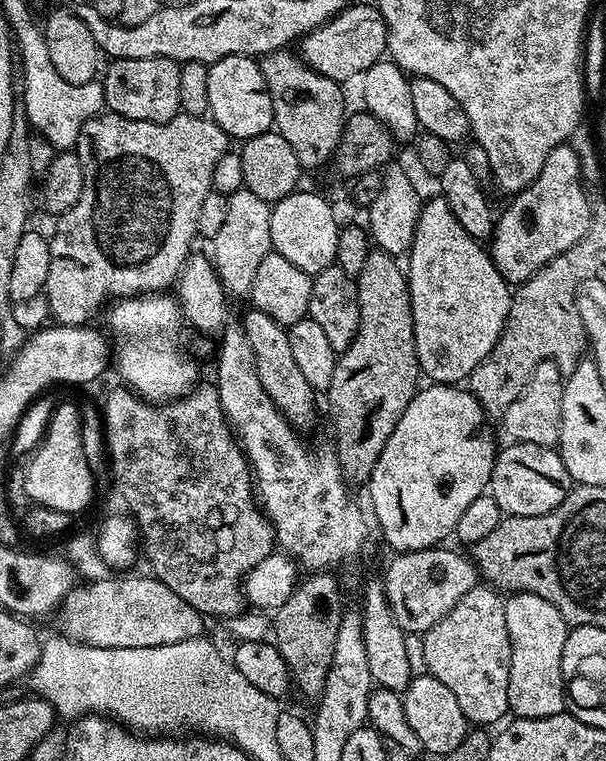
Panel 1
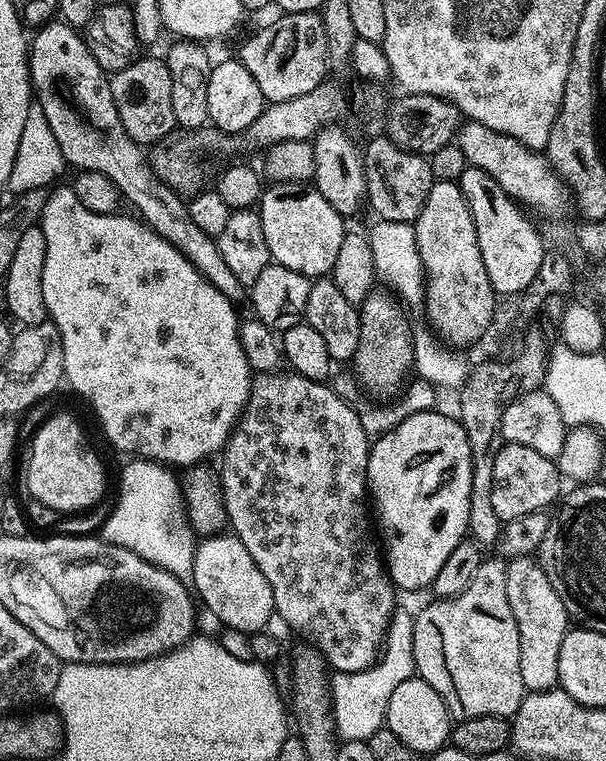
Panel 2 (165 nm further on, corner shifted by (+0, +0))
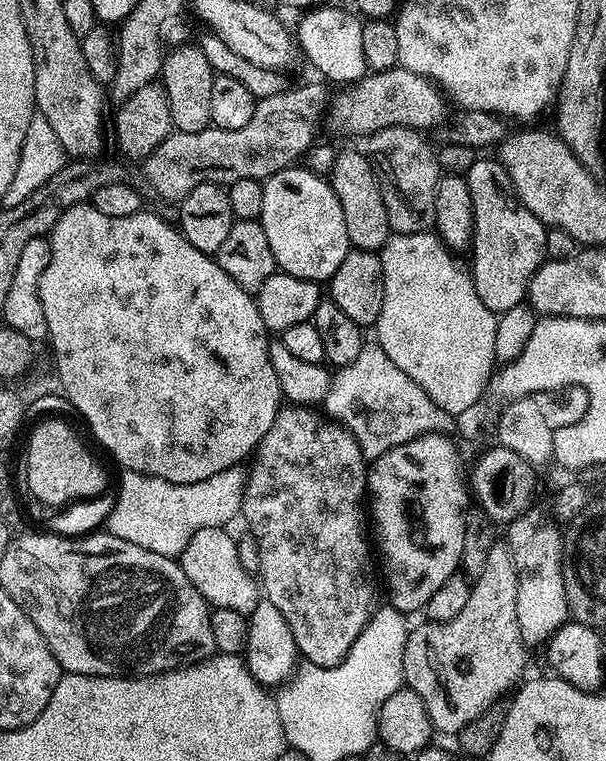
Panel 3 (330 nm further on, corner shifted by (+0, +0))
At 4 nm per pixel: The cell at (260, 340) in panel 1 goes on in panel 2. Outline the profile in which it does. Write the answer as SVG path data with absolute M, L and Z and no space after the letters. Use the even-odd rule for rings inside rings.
M48 22L43 27L37 27L34 34L36 37L31 37L28 54L28 71L32 77L34 100L39 104L42 114L46 114L50 130L54 130L54 138L58 141L58 147L62 149L65 165L72 167L73 164L80 172L106 174L106 178L114 182L121 197L125 201L129 200L137 208L135 211L139 219L149 228L153 228L166 242L170 242L170 246L182 253L228 300L239 302L243 296L245 299L246 286L238 282L230 266L226 266L215 239L195 224L194 218L190 218L190 210L181 193L175 192L158 178L145 149L134 143L130 134L126 134L126 126L122 126L122 118L118 118L118 106L114 106L114 94L110 94L109 73L104 72L102 66L98 66L94 54L88 49L87 39L77 29L63 22Z

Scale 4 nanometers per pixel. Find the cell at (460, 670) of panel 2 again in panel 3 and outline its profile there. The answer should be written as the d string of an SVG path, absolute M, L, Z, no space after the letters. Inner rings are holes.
M507 543L490 546L486 570L471 585L470 598L458 618L445 624L415 625L404 651L404 684L422 698L433 729L452 737L497 703L499 696L515 689L525 675L526 645L518 626L518 574Z

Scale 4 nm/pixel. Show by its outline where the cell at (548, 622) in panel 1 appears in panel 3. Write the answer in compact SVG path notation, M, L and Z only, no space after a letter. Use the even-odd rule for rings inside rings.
M533 506L507 525L506 543L518 574L518 626L525 645L540 645L548 637L569 623L568 599L564 585L565 533L555 515L547 516Z

